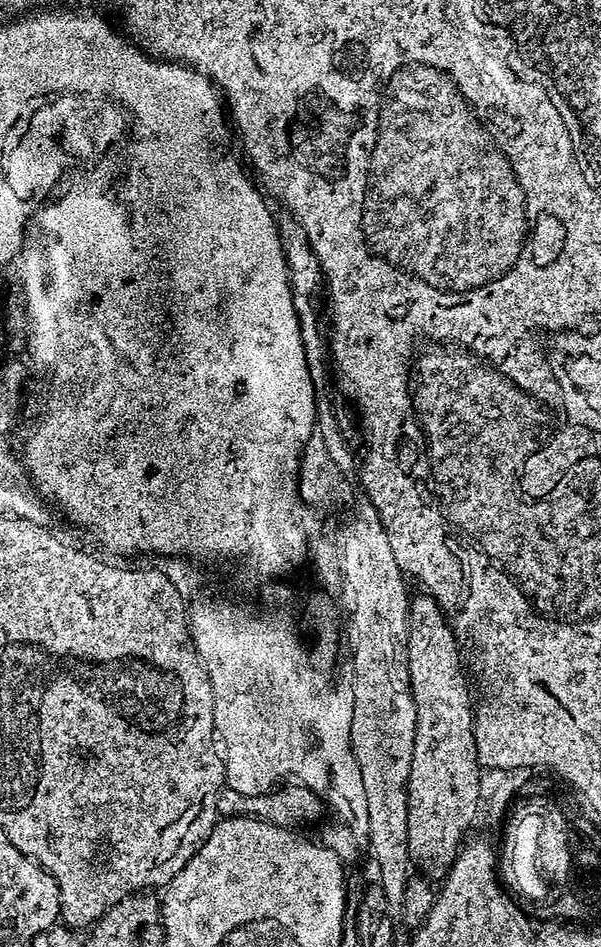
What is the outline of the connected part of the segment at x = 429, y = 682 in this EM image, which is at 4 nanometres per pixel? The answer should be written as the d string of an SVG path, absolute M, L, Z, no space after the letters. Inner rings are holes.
M419 595L409 601L408 608L407 669L410 670L411 696L415 706L415 738L408 779L407 846L413 867L422 876L438 882L446 878L459 856L466 832L482 804L479 792L482 769L477 758L474 707L461 667L459 639L440 604L427 595Z

